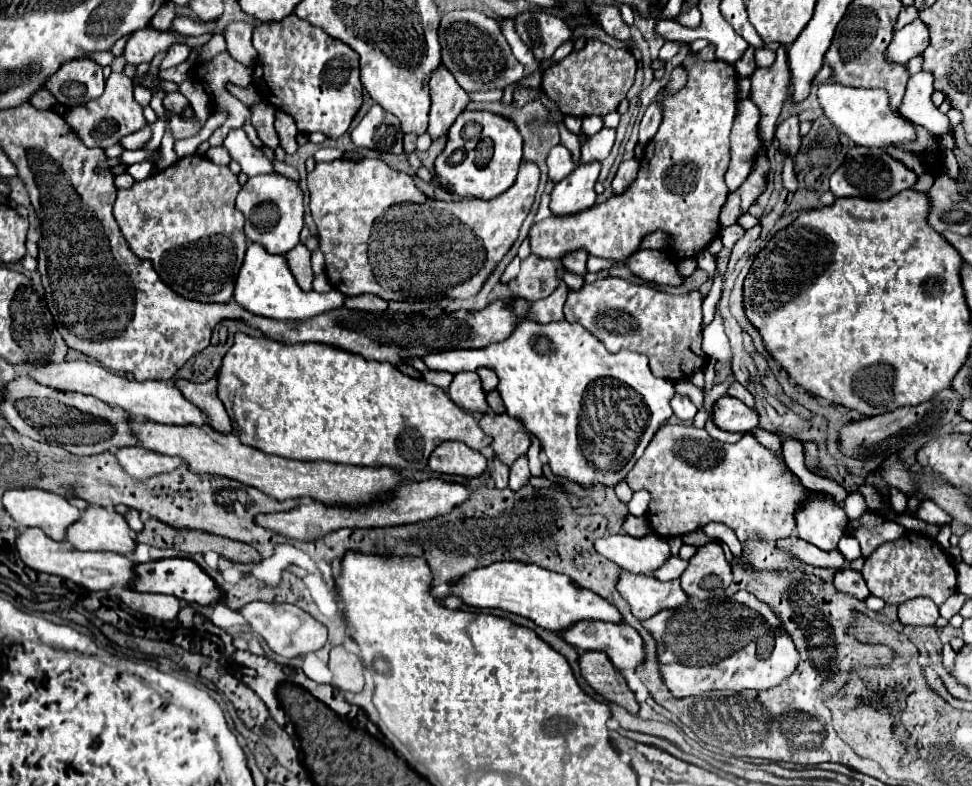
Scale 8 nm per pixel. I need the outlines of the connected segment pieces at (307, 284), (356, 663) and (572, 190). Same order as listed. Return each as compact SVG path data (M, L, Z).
M300 243L292 251L288 251L284 257L286 257L288 267L290 267L294 279L298 281L300 289L302 291L312 291L314 273L312 273L312 267L310 267L310 251Z
M338 645L330 651L328 667L332 671L334 687L352 693L362 691L364 677L362 677L362 659L358 655L350 655L342 645Z
M588 163L578 165L578 169L560 181L552 191L550 211L556 217L568 217L576 215L582 209L590 209L596 203L596 179L600 173L600 163Z

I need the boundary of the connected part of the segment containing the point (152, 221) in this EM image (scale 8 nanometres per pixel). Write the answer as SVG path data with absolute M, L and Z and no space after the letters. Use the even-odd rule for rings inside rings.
M190 155L128 189L118 189L114 217L130 251L150 259L170 289L202 303L228 303L248 245L244 215L234 207L238 191L238 177L228 167Z

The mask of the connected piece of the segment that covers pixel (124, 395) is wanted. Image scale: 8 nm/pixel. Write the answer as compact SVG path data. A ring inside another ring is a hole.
M64 361L64 363L48 363L44 367L36 365L26 365L24 369L16 367L18 375L28 373L36 381L42 381L44 385L52 389L62 389L62 391L78 391L84 395L92 395L108 405L118 405L126 411L130 411L138 419L150 419L156 423L168 423L168 425L204 425L208 423L208 417L202 409L198 409L194 403L182 397L178 387L170 381L160 381L160 379L148 379L148 381L136 381L136 379L126 379L120 375L114 375L106 371L98 363L88 363L88 361Z

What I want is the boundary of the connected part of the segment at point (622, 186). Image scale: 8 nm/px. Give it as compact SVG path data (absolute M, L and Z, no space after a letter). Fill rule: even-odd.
M630 159L630 161L622 161L620 167L618 167L618 173L612 181L612 191L614 193L624 193L632 181L636 179L636 173L638 173L638 159Z

